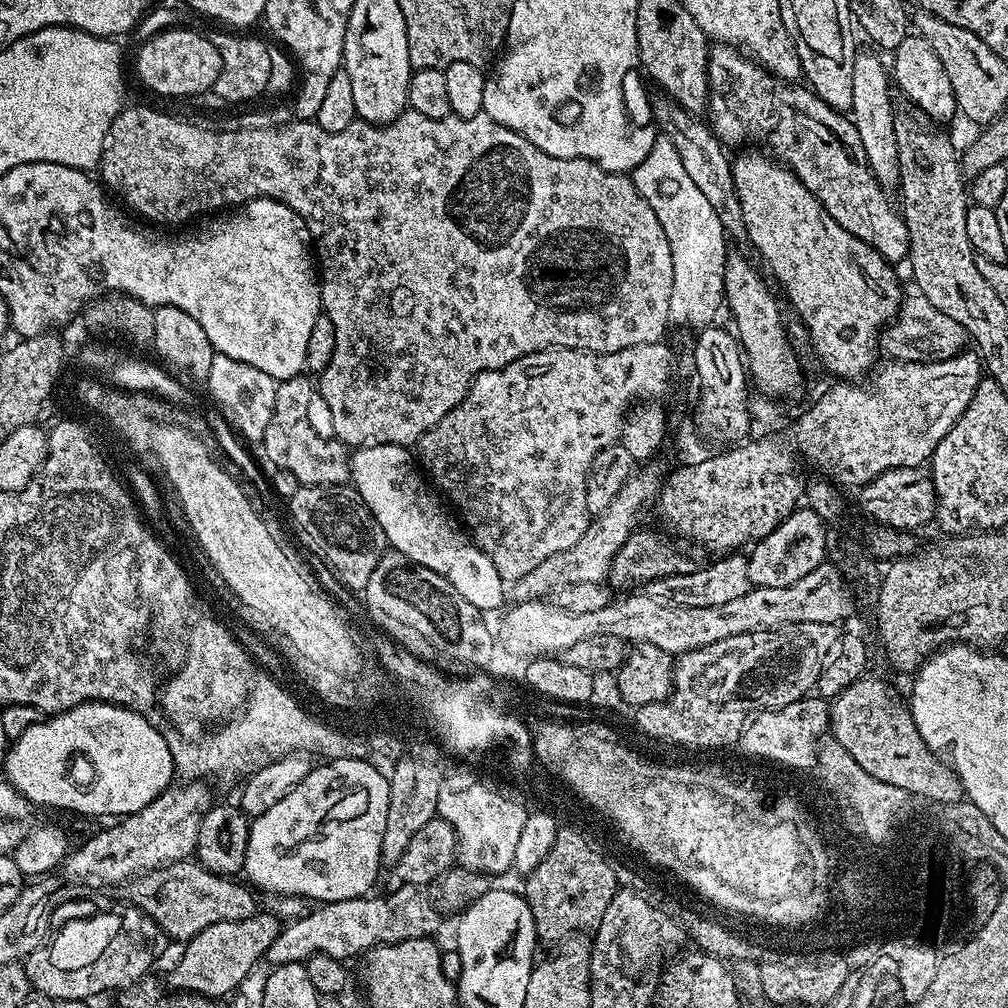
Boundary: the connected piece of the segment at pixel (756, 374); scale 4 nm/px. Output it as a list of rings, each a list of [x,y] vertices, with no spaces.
[[[729,255],[725,262],[724,298],[726,308],[732,311],[736,323],[735,335],[746,357],[746,368],[751,381],[761,388],[765,397],[792,396],[800,388],[804,376],[800,373],[800,360],[792,349],[789,329],[780,313],[780,304],[768,284],[756,273],[756,268],[744,256]]]

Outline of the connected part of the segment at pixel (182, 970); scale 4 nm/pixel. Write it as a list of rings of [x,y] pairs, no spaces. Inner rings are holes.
[[[267,910],[257,911],[256,915],[250,918],[242,918],[242,922],[218,922],[214,926],[206,926],[202,934],[183,945],[184,953],[173,966],[168,980],[176,987],[173,989],[180,992],[195,992],[198,996],[213,998],[224,995],[227,997],[235,993],[242,978],[246,978],[246,974],[257,967],[262,958],[267,957],[281,927],[280,917]]]

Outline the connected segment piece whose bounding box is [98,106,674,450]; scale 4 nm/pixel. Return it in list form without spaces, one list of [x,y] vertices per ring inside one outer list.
[[[125,106],[106,134],[99,172],[99,179],[109,193],[117,192],[137,217],[156,226],[184,226],[199,212],[212,214],[223,209],[220,207],[224,200],[232,204],[228,206],[239,206],[260,196],[290,206],[290,210],[306,222],[318,257],[320,302],[330,322],[334,322],[334,358],[330,358],[330,366],[319,373],[318,390],[322,398],[326,398],[326,406],[334,421],[335,439],[352,450],[379,444],[419,445],[420,439],[460,404],[468,392],[468,385],[478,373],[504,368],[526,354],[555,347],[578,348],[582,352],[617,352],[639,344],[661,343],[665,339],[664,331],[670,328],[670,296],[674,281],[670,244],[654,210],[635,188],[633,177],[623,172],[602,170],[602,166],[593,160],[554,158],[538,150],[538,146],[522,138],[522,134],[483,114],[474,118],[448,115],[435,120],[404,110],[389,124],[371,124],[357,118],[346,126],[346,130],[337,132],[322,130],[322,126],[310,120],[295,118],[288,124],[266,129],[220,132],[218,129],[199,129],[187,119],[167,116],[156,108]]]

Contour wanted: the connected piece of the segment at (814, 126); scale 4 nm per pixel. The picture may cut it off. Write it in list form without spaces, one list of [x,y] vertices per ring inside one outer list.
[[[719,42],[711,45],[708,53],[708,106],[706,120],[714,135],[721,144],[744,144],[753,140],[756,144],[764,144],[768,140],[767,151],[785,168],[794,173],[822,202],[824,209],[842,226],[842,230],[850,230],[854,238],[862,238],[882,258],[889,262],[907,261],[908,259],[908,227],[899,211],[892,209],[888,201],[889,193],[876,180],[872,168],[868,165],[866,150],[862,150],[862,138],[858,138],[858,130],[851,119],[843,112],[837,112],[822,98],[818,98],[811,88],[800,82],[785,82],[776,79],[762,64],[749,58],[741,49],[731,44]]]

